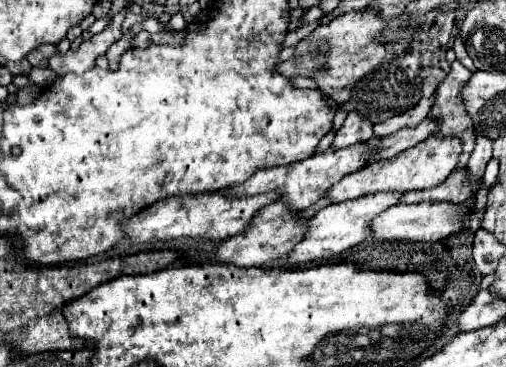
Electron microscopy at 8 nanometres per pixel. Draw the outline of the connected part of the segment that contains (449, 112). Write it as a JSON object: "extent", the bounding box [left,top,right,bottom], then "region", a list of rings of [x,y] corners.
{"extent":[429,61,475,167],"region":[[[453,61],[449,75],[437,89],[437,101],[429,115],[439,123],[439,131],[435,135],[459,137],[463,141],[459,167],[467,165],[467,159],[475,147],[473,123],[471,119],[467,119],[467,111],[463,111],[463,87],[467,85],[467,79],[471,79],[471,75],[473,71],[465,69],[459,61]]]}

